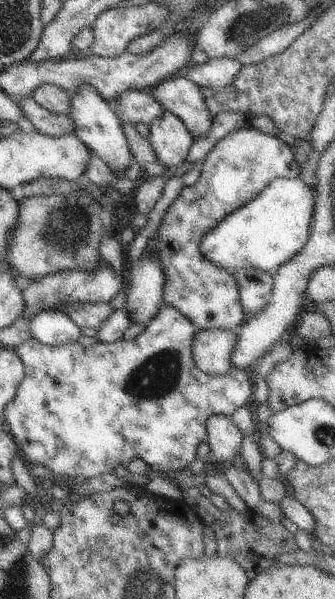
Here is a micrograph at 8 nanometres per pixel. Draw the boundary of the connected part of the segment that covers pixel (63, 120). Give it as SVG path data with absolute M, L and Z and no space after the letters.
M31 97L17 99L24 117L35 126L36 132L47 136L62 137L75 134L75 123L70 115L53 114L41 108Z

